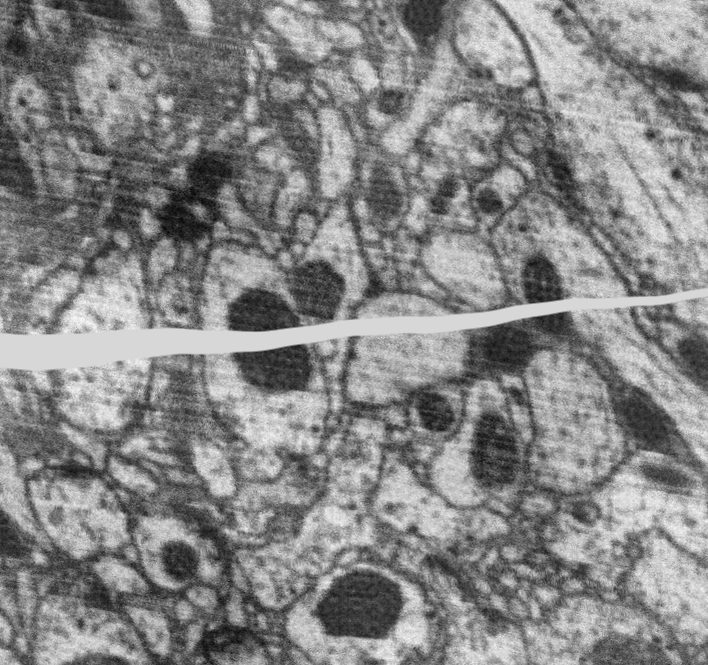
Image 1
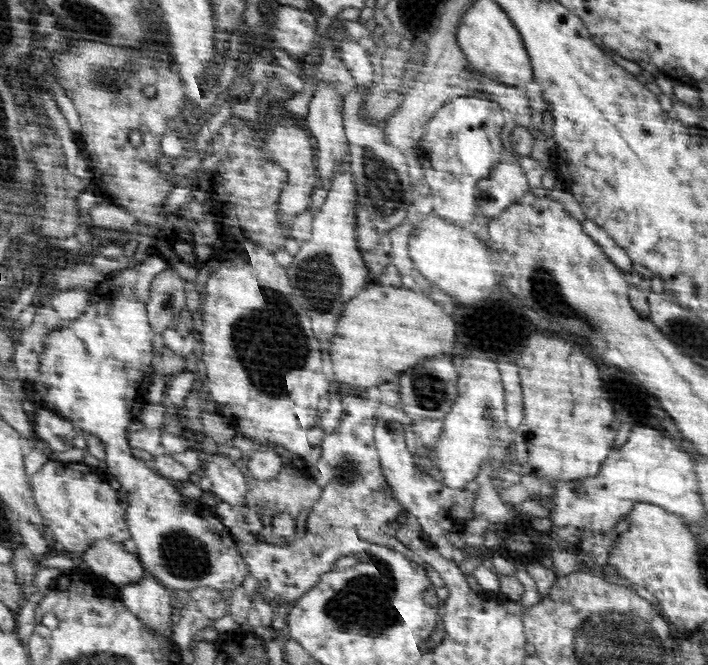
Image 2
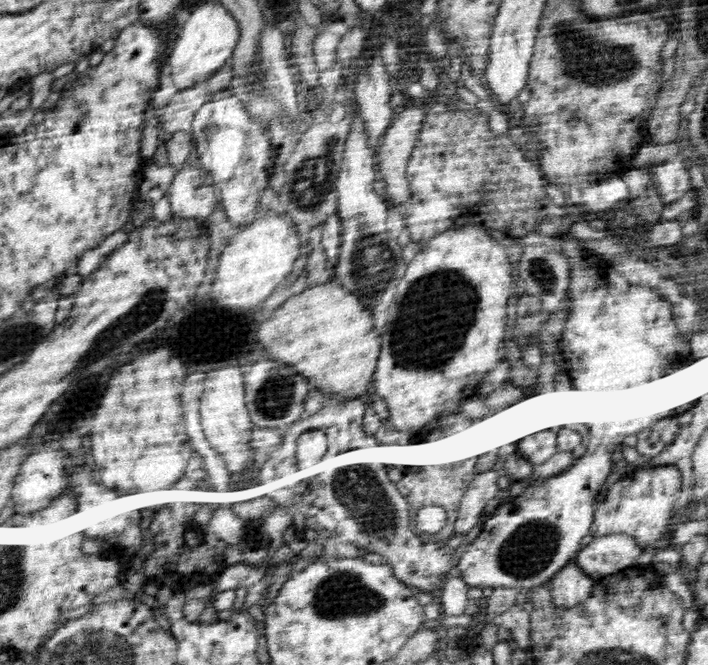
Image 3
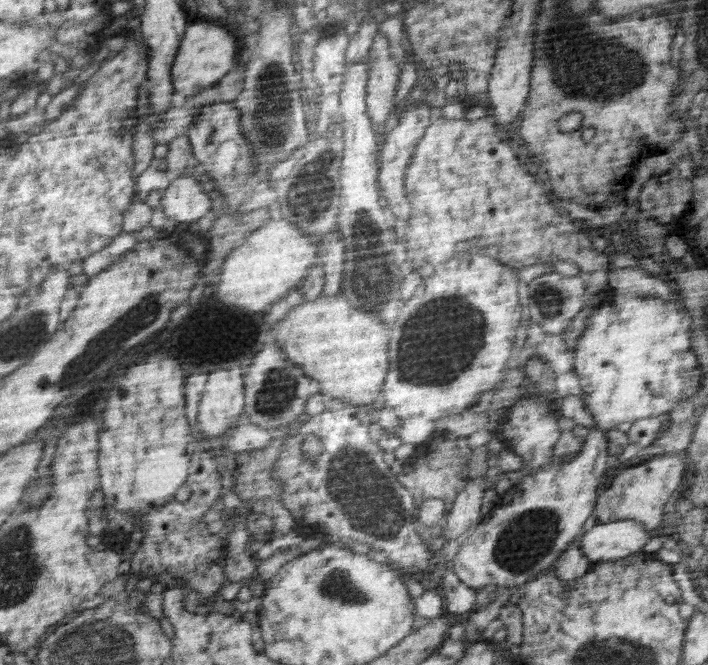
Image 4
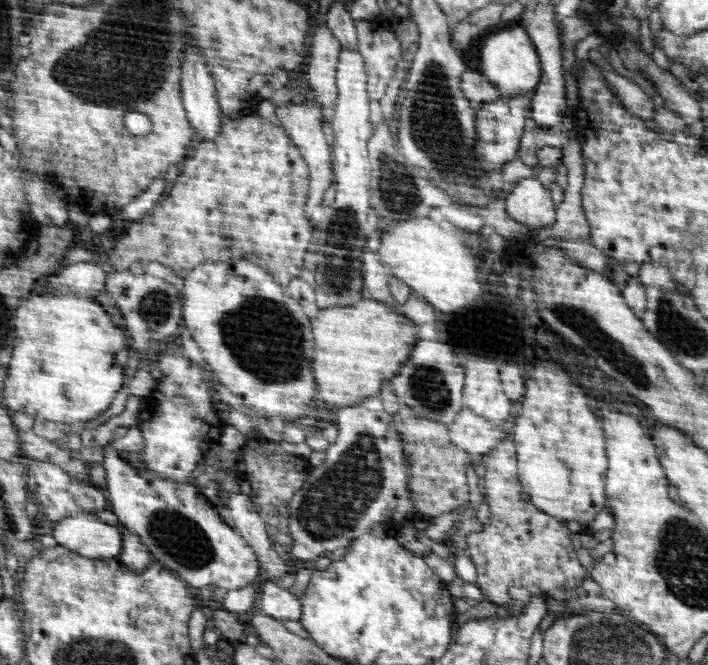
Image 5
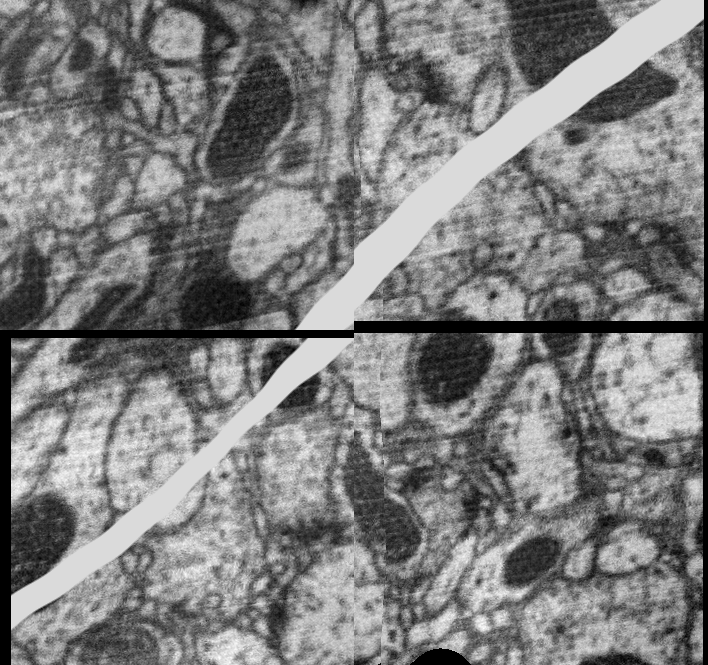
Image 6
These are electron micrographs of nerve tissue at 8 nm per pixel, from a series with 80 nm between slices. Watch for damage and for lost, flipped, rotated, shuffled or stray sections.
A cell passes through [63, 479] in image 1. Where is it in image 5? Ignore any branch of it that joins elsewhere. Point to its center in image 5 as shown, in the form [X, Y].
[62, 496]

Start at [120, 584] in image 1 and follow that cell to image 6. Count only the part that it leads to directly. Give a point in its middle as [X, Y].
[630, 551]

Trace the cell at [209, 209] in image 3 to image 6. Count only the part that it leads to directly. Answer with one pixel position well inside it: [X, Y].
[160, 176]

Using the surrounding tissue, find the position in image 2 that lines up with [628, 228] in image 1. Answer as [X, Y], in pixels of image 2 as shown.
[623, 219]

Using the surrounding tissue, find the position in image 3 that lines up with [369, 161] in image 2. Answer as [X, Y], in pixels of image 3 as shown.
[329, 157]

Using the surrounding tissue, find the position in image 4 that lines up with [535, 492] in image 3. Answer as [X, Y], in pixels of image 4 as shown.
[533, 482]

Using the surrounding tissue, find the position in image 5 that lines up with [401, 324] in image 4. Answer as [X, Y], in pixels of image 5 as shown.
[306, 324]

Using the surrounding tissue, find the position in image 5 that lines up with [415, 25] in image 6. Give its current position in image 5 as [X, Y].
[276, 41]

